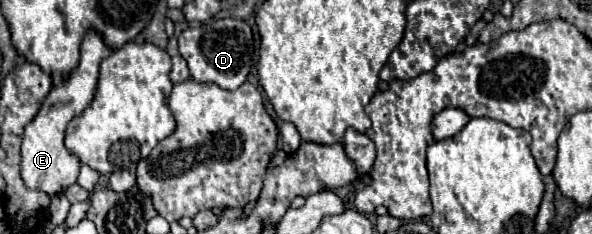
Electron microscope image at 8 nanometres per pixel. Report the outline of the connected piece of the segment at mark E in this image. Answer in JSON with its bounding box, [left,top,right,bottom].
[20,30,112,196]

